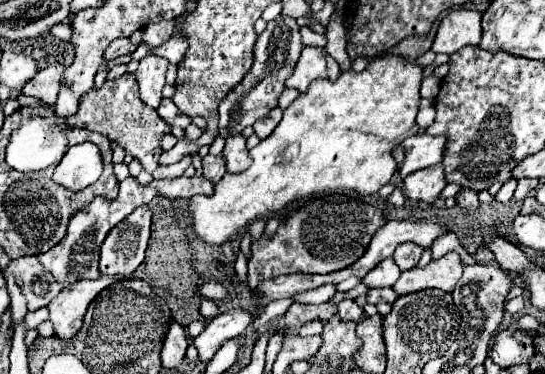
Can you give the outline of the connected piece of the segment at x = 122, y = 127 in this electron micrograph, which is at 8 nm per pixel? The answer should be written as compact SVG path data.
M129 73L111 81L107 79L101 89L93 87L85 95L81 95L79 111L73 115L73 119L69 119L69 125L97 131L109 141L117 141L117 145L121 145L127 155L141 161L141 167L147 173L155 171L161 155L159 141L165 133L169 133L169 125L157 115L157 111L139 99L137 79Z

